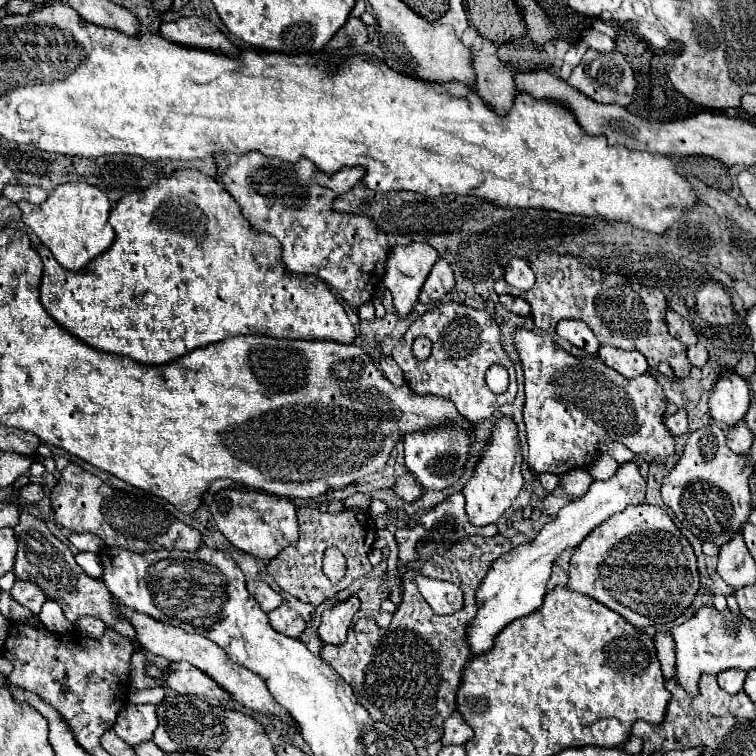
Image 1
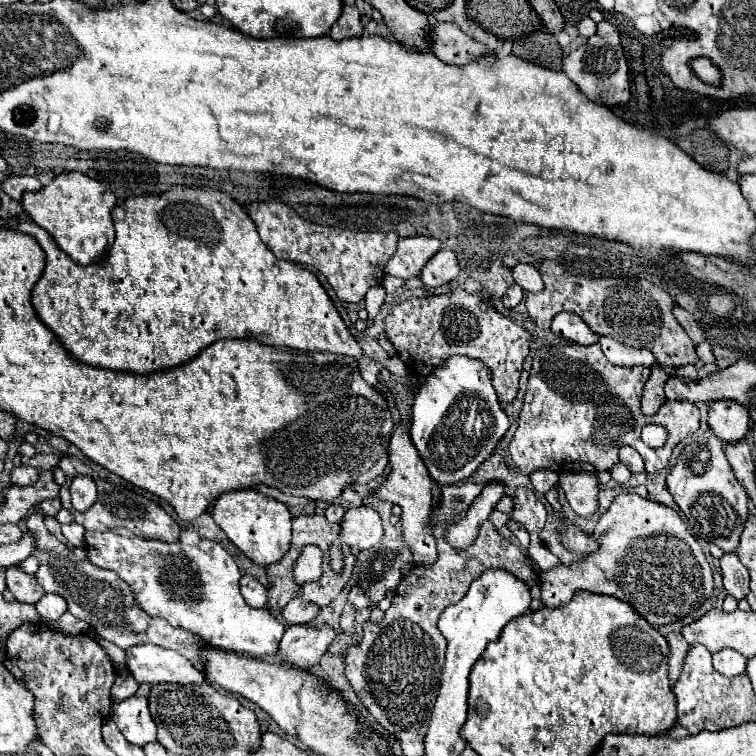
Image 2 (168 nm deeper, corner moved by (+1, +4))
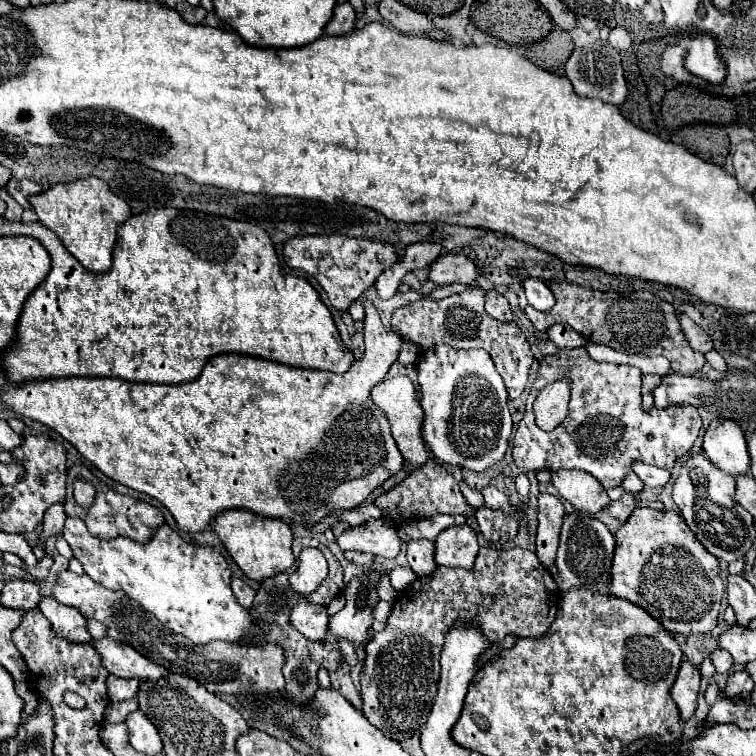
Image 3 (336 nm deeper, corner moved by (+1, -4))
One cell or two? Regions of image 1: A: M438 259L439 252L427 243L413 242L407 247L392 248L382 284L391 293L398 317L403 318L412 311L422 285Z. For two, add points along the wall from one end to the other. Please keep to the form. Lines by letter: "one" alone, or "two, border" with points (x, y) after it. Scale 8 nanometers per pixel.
A: one

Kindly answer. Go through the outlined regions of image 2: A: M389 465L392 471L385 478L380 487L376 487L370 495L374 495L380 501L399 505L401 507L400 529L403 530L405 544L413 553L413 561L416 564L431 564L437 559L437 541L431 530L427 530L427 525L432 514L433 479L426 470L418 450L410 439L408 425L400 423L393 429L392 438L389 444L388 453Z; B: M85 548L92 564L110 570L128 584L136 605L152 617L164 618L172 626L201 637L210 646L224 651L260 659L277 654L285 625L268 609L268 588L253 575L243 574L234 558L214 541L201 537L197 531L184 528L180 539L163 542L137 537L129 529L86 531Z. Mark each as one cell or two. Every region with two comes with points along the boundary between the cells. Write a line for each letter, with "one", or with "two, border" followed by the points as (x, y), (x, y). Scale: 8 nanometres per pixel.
A: one
B: two, border (243, 574), (239, 579), (239, 590), (243, 598), (254, 608), (267, 609)

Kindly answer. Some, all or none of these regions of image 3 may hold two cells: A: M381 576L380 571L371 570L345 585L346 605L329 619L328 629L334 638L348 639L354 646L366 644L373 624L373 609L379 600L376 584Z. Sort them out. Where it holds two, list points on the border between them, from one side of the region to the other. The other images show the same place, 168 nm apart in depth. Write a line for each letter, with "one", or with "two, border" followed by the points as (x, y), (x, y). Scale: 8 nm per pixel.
A: one

